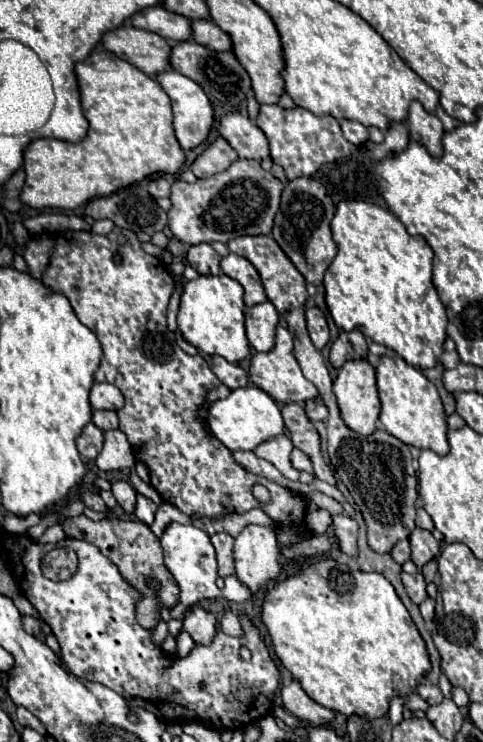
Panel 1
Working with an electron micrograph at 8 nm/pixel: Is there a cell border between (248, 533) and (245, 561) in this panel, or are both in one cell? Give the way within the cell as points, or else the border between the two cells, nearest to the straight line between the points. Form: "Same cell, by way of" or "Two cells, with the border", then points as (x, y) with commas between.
Same cell, by way of (247, 547)

